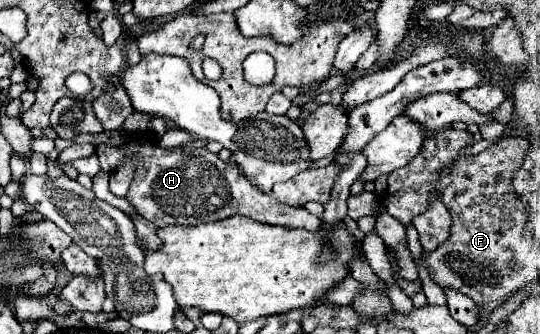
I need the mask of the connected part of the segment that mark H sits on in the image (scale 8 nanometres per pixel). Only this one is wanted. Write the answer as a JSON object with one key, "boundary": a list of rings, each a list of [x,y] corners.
{"boundary":[[[128,137],[124,143],[130,157],[138,157],[138,169],[128,189],[128,201],[132,207],[152,221],[156,227],[166,225],[198,225],[210,221],[222,221],[232,215],[244,215],[258,223],[318,231],[320,219],[302,207],[290,207],[276,201],[274,193],[262,193],[256,189],[232,161],[220,161],[206,149],[180,151],[162,149],[150,137]]]}

